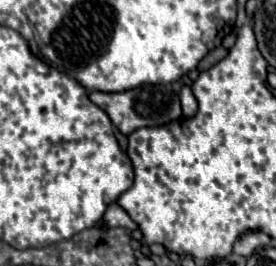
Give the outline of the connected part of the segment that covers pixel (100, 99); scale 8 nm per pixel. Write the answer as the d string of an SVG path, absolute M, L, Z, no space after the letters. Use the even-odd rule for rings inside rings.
M142 85L142 87L130 89L130 91L122 91L122 93L94 91L94 93L90 93L90 99L92 99L92 103L96 103L100 109L104 109L108 113L112 123L124 135L130 135L132 131L136 131L140 127L168 125L168 123L172 123L172 121L182 117L180 97L172 89L168 89L166 85Z

